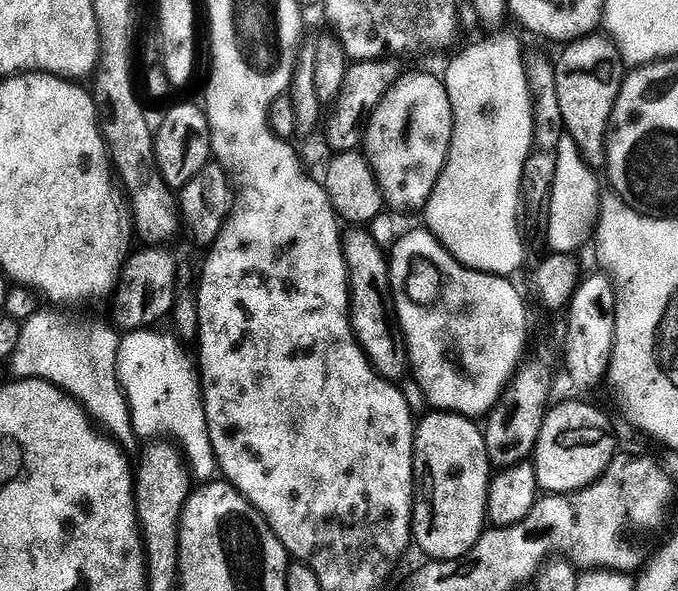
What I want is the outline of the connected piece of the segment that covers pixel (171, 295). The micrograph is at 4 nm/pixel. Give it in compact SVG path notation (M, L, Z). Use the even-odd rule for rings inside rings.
M144 246L139 250L133 251L128 259L124 262L124 271L120 273L118 287L114 293L116 300L116 320L115 323L124 330L151 329L159 325L159 320L168 320L173 315L173 309L178 303L176 297L176 275L179 274L180 268L176 265L176 256L171 252L168 246Z

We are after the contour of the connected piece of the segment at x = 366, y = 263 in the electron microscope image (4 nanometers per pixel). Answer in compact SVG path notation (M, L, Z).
M356 226L343 233L344 257L348 267L348 286L350 289L350 315L352 329L356 331L356 340L372 363L377 376L385 380L400 382L410 372L408 362L408 343L404 340L404 331L396 318L393 307L389 257L376 245L374 237L363 227Z

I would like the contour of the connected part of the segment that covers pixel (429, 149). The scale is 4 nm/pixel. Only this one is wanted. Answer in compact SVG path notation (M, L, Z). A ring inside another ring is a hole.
M412 72L401 75L372 111L364 130L362 151L368 157L384 195L385 205L400 212L427 209L434 186L448 161L454 114L439 75Z

